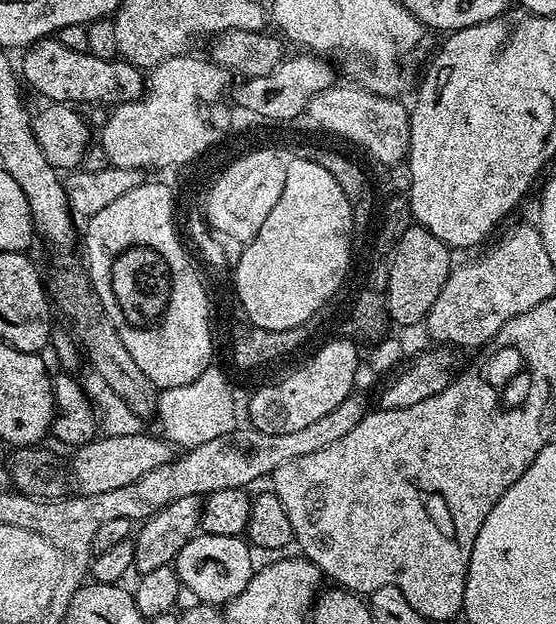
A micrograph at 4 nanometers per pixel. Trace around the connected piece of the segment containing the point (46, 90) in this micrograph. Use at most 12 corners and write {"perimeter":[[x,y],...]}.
{"perimeter":[[22,50],[22,80],[51,103],[114,107],[143,96],[130,61],[69,51]]}

